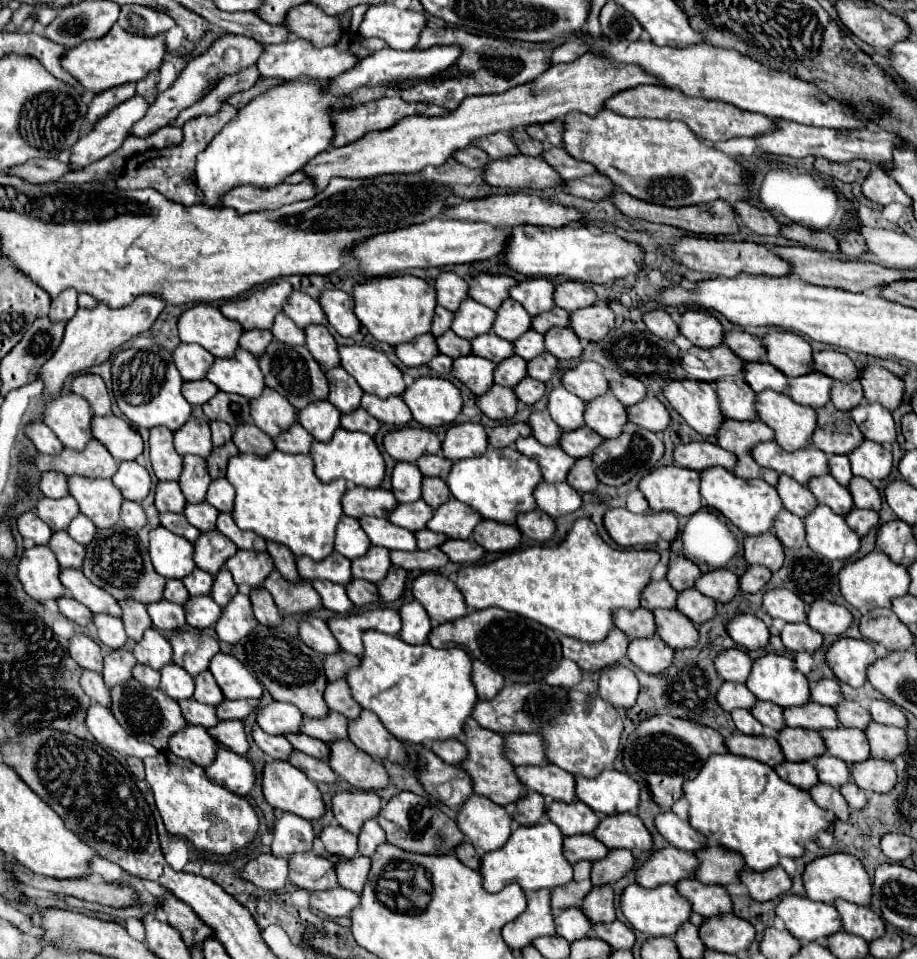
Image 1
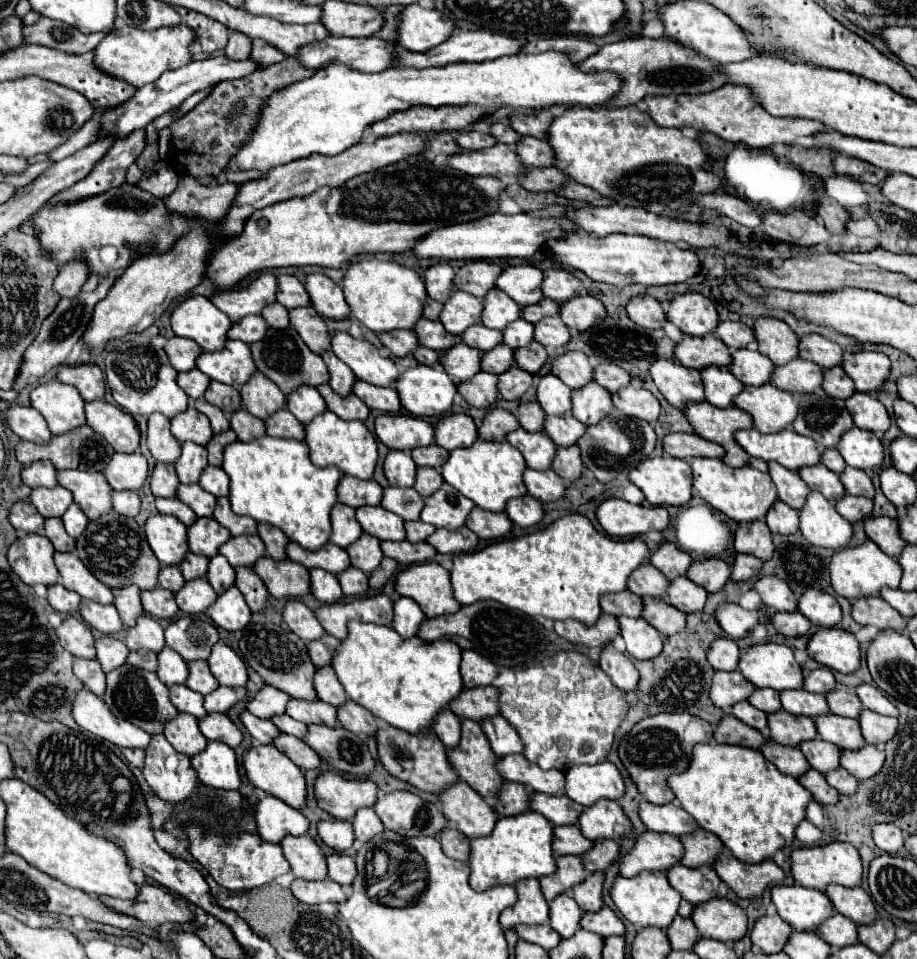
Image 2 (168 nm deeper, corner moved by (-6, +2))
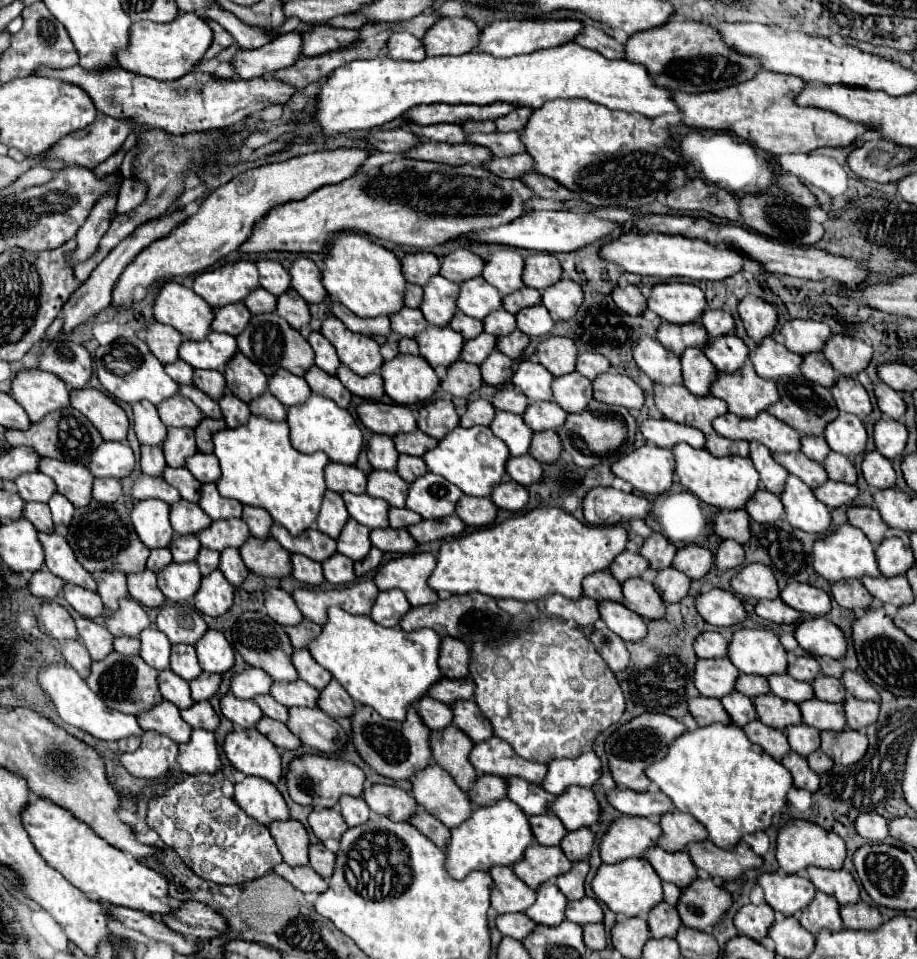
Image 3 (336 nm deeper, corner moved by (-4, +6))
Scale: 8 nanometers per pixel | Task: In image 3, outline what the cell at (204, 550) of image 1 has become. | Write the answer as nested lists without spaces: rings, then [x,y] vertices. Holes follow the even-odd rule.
[[[180,499],[174,505],[170,505],[170,523],[178,535],[186,535],[186,533],[198,533],[200,529],[208,527],[212,519],[198,507],[198,503]]]

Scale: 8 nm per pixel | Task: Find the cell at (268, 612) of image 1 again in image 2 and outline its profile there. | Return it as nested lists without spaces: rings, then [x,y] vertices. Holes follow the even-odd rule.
[[[236,569],[236,587],[242,591],[246,603],[254,613],[262,613],[268,605],[268,589],[262,579],[250,569]]]

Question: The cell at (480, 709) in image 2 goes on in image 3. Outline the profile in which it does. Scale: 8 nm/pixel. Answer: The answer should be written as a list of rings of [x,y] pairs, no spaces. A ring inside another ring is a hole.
[[[442,677],[436,685],[432,685],[432,689],[428,689],[428,695],[446,705],[452,705],[452,701],[458,699],[472,699],[472,689],[474,685],[470,677],[462,677],[462,679]]]

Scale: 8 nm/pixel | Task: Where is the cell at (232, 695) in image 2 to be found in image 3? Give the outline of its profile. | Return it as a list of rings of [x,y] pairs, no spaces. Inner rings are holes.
[[[202,671],[196,679],[190,681],[192,699],[194,701],[206,701],[206,699],[210,699],[218,691],[218,685],[220,685],[220,675]]]

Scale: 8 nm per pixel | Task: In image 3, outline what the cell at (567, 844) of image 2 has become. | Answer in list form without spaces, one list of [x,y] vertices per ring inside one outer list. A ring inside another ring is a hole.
[[[544,813],[544,815],[532,815],[528,817],[530,827],[532,827],[532,835],[540,845],[558,845],[560,837],[564,837],[564,827],[560,825],[558,817],[552,813]]]

